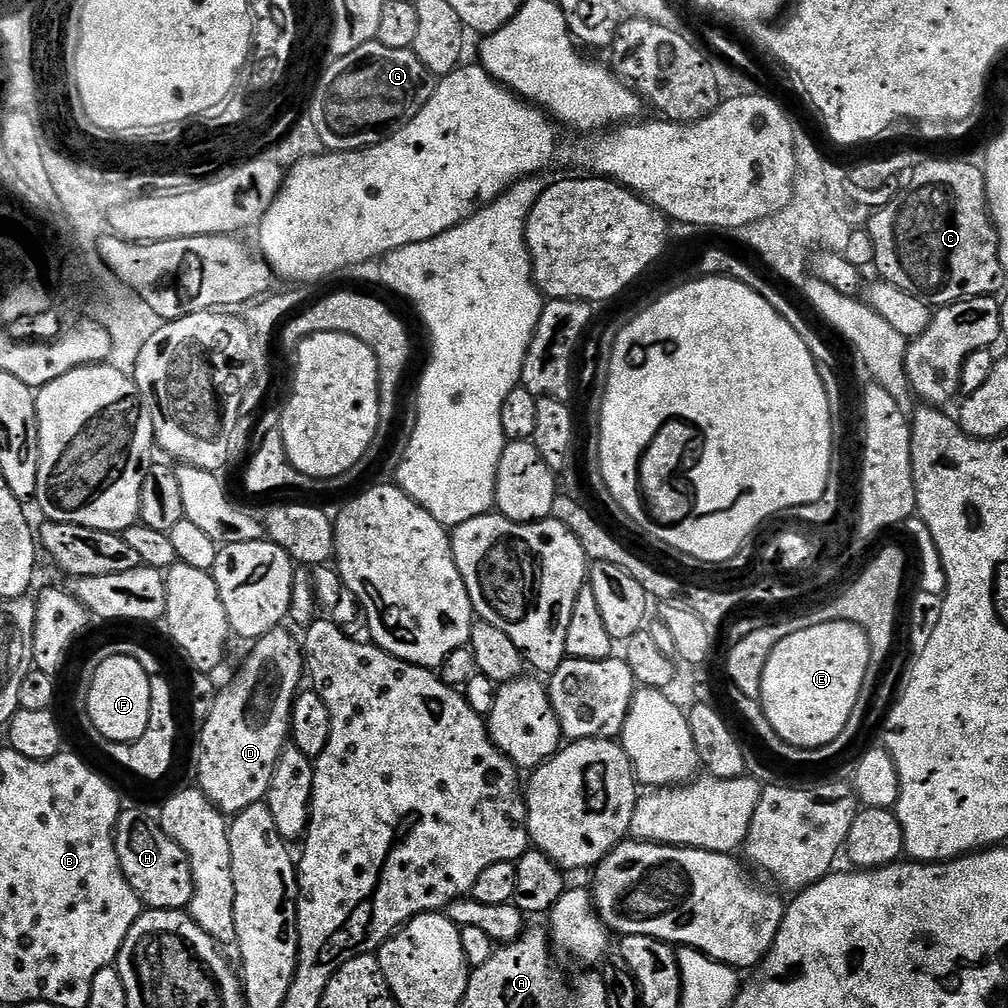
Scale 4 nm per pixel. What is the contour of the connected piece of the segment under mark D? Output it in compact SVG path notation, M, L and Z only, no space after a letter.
M286 629L270 630L251 645L252 653L240 673L219 689L219 696L203 717L200 761L196 764L198 787L228 818L267 797L280 755L290 740L292 707L301 691L306 665L301 641Z

